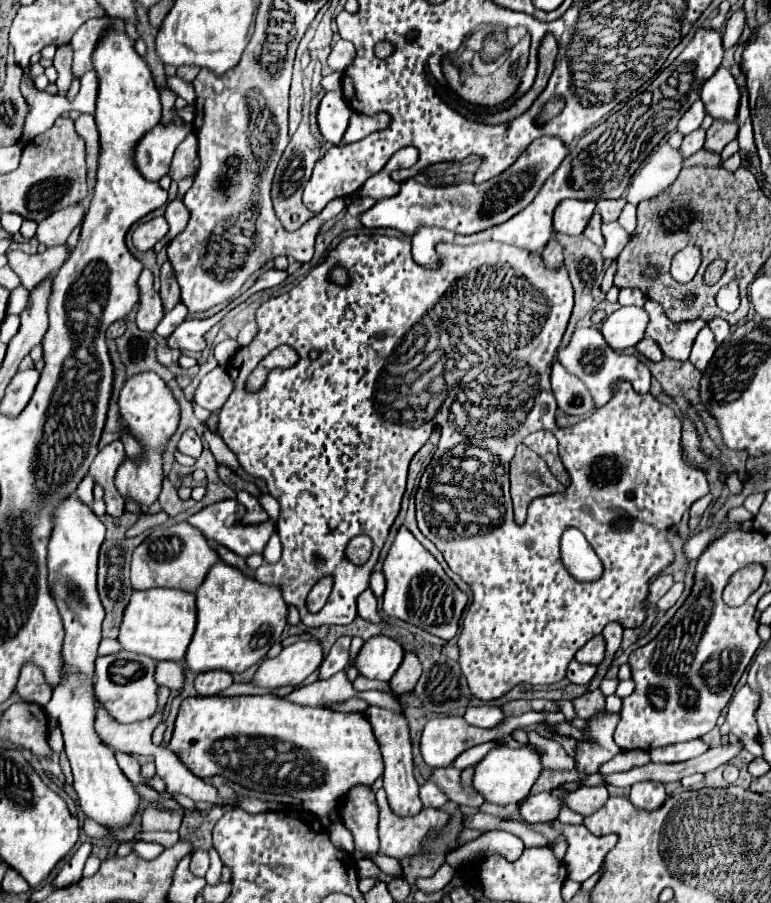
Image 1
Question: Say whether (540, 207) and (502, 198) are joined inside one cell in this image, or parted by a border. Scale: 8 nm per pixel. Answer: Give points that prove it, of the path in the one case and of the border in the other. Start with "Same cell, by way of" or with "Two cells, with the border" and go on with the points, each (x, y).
Two cells, with the border (480, 231), (501, 225), (508, 221), (508, 219), (511, 219), (516, 213), (520, 213), (524, 207), (527, 207), (536, 198), (540, 187), (556, 171)

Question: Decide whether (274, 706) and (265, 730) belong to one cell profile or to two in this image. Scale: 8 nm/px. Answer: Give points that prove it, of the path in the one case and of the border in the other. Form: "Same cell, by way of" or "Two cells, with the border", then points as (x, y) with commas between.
Same cell, by way of (264, 714)

